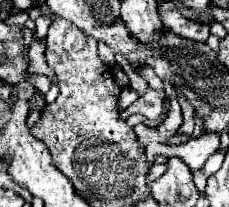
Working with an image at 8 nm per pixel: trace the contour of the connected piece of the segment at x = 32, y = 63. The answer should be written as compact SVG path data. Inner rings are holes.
M33 40L29 46L29 67L30 73L42 73L48 77L51 83L58 83L57 76L51 68L48 68L44 51L46 46Z

